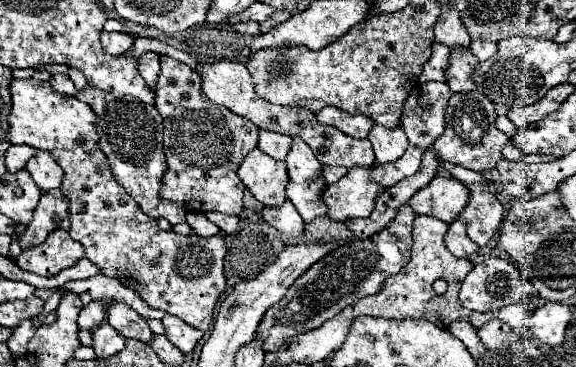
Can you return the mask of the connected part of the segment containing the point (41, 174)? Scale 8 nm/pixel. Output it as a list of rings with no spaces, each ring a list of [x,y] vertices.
[[[36,152],[36,156],[28,160],[26,170],[30,172],[30,176],[34,178],[34,182],[42,192],[50,192],[54,188],[60,188],[62,184],[64,172],[52,160],[52,156],[48,156],[48,152]]]

